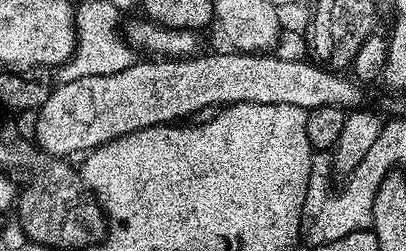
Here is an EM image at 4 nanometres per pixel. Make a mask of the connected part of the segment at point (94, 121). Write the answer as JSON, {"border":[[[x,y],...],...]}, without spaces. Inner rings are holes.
{"border":[[[225,51],[226,53],[212,53],[204,55],[205,53],[193,57],[172,57],[169,59],[149,59],[150,61],[139,60],[127,66],[126,69],[119,73],[95,75],[94,77],[75,78],[74,81],[57,84],[51,91],[47,101],[37,110],[38,125],[35,126],[35,142],[45,153],[49,153],[53,157],[70,157],[72,153],[78,155],[87,153],[91,150],[96,150],[100,145],[108,143],[110,140],[119,139],[124,135],[129,135],[131,132],[140,131],[143,128],[165,126],[177,121],[182,121],[184,117],[188,117],[198,111],[202,111],[208,107],[221,107],[234,103],[252,103],[252,104],[286,104],[298,105],[304,110],[312,110],[320,108],[322,105],[333,105],[335,108],[342,108],[345,111],[359,110],[365,103],[364,91],[365,88],[356,82],[353,78],[346,75],[339,75],[337,72],[329,68],[323,68],[319,64],[312,61],[300,61],[298,59],[284,59],[282,57],[274,57],[270,53],[255,53],[255,52],[237,52]]]}

